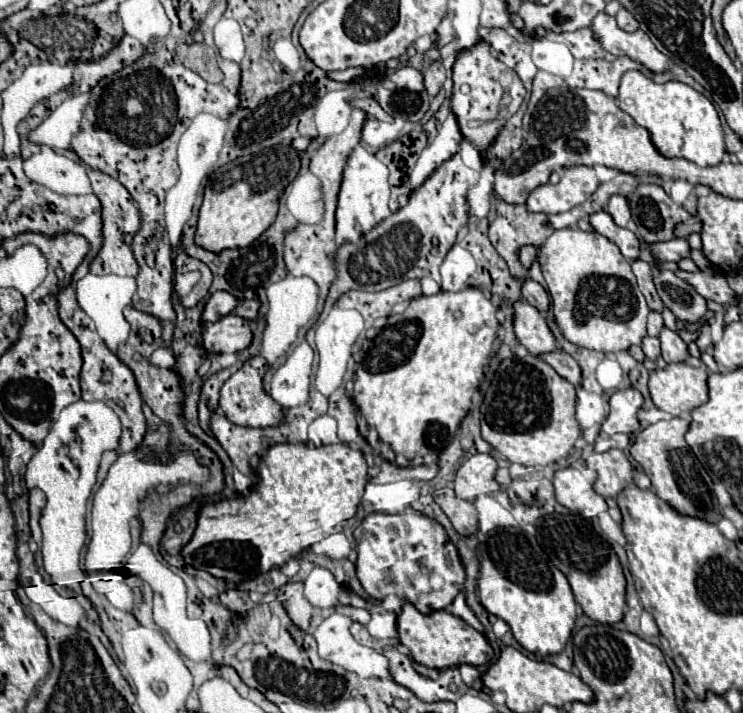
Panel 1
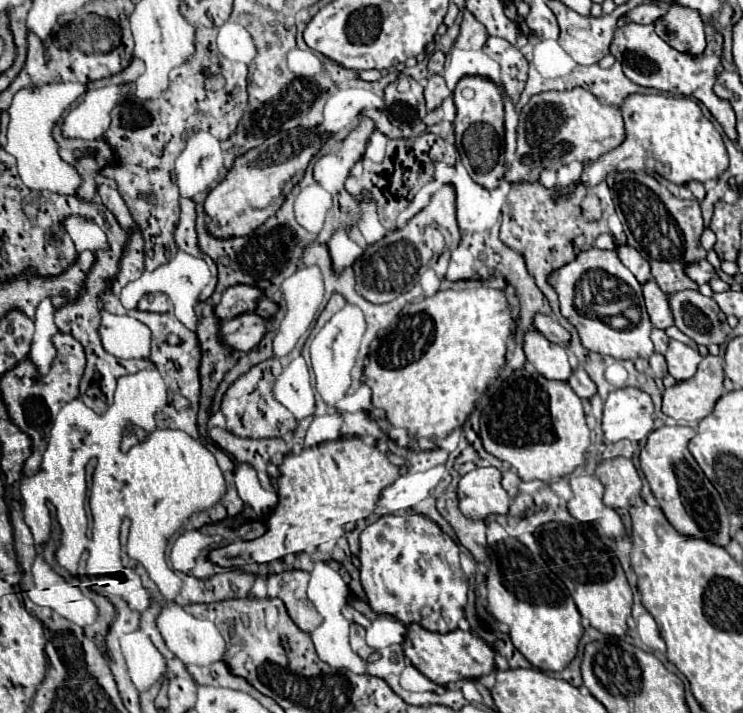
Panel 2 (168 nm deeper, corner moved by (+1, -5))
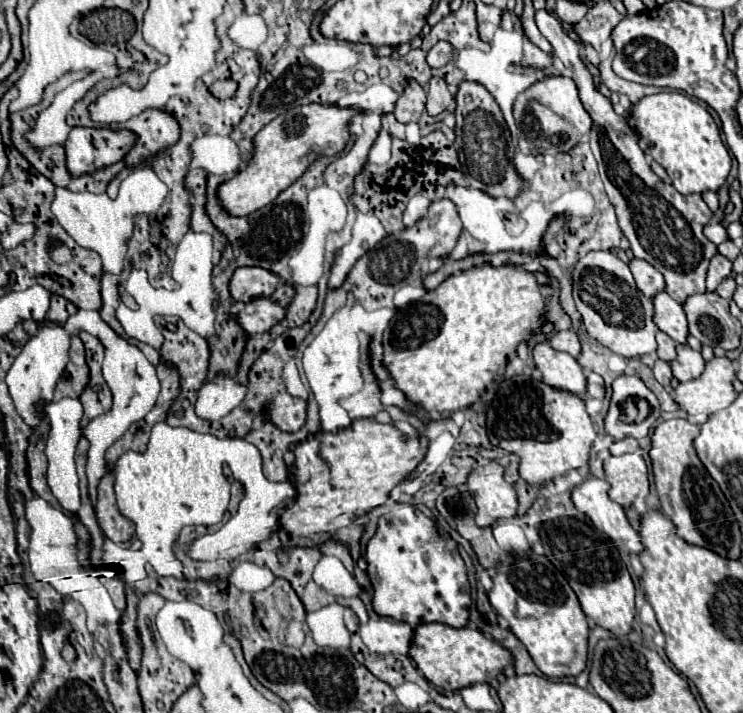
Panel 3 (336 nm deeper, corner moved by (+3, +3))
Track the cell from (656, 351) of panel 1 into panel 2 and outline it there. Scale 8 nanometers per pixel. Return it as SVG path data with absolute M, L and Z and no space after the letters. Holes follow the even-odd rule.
M654 352L652 356L650 356L650 368L652 368L652 374L654 376L658 376L658 378L662 378L664 374L666 374L666 360L664 360L664 356L662 354L658 354L658 352Z

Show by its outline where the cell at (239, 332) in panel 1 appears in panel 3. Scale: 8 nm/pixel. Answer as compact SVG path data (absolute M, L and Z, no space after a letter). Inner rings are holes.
M256 298L238 312L238 322L248 334L268 332L272 326L284 320L286 308L282 308L272 298Z

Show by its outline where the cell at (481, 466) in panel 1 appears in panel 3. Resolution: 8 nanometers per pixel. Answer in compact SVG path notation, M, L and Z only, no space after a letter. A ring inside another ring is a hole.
M490 462L476 468L466 486L478 506L476 524L480 528L488 528L496 520L516 516L518 496L514 486L504 480L504 468L500 464Z

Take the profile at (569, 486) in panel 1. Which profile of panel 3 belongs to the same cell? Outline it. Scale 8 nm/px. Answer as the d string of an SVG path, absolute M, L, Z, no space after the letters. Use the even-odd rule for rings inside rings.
M590 476L572 492L572 500L592 524L604 532L622 552L640 554L644 550L638 532L630 526L624 508L608 498L608 482Z

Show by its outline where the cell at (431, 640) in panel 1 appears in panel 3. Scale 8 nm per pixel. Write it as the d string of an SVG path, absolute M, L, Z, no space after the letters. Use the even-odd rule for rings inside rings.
M420 624L416 628L416 634L414 634L414 640L410 646L410 658L416 662L418 670L426 676L426 680L430 684L434 684L446 692L456 692L456 690L462 690L472 684L492 684L498 678L498 674L502 674L504 668L512 664L512 654L502 644L486 638L478 630L452 628L446 624Z

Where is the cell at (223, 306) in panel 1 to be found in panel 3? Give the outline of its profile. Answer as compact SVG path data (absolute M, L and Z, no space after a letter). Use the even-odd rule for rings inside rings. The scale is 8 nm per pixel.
M242 266L234 272L230 280L230 294L238 302L250 302L254 298L268 298L280 284L280 276L258 268L258 266Z

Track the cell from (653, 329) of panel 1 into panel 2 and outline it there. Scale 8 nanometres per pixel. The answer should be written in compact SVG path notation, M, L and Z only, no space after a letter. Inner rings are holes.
M654 328L650 338L652 338L652 342L654 342L654 348L656 348L660 354L664 354L664 352L666 352L666 346L668 346L668 336L666 336L666 332Z

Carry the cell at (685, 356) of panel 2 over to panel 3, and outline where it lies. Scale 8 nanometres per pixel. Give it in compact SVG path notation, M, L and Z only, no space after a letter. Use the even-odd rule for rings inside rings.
M688 344L684 346L676 346L676 360L672 362L672 372L674 372L674 378L678 382L688 382L688 380L694 380L698 378L702 372L704 372L704 358L700 352L694 352Z

